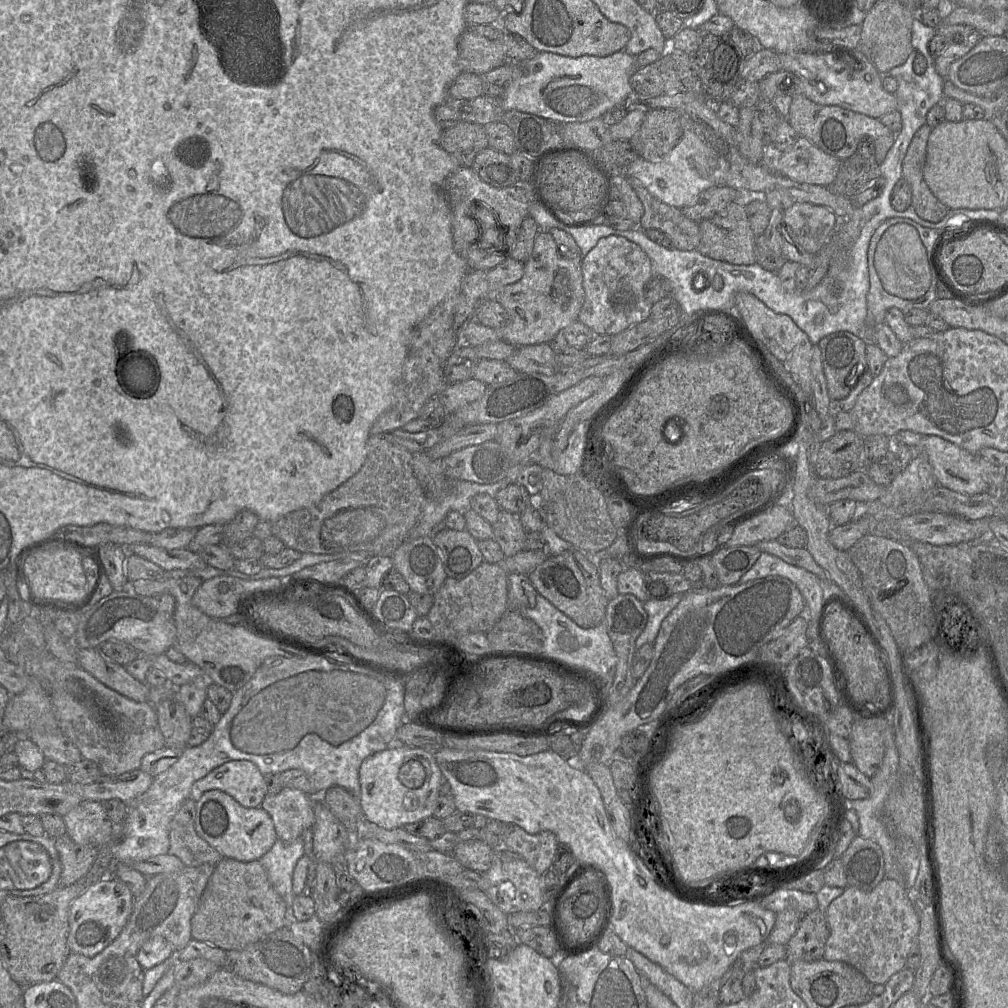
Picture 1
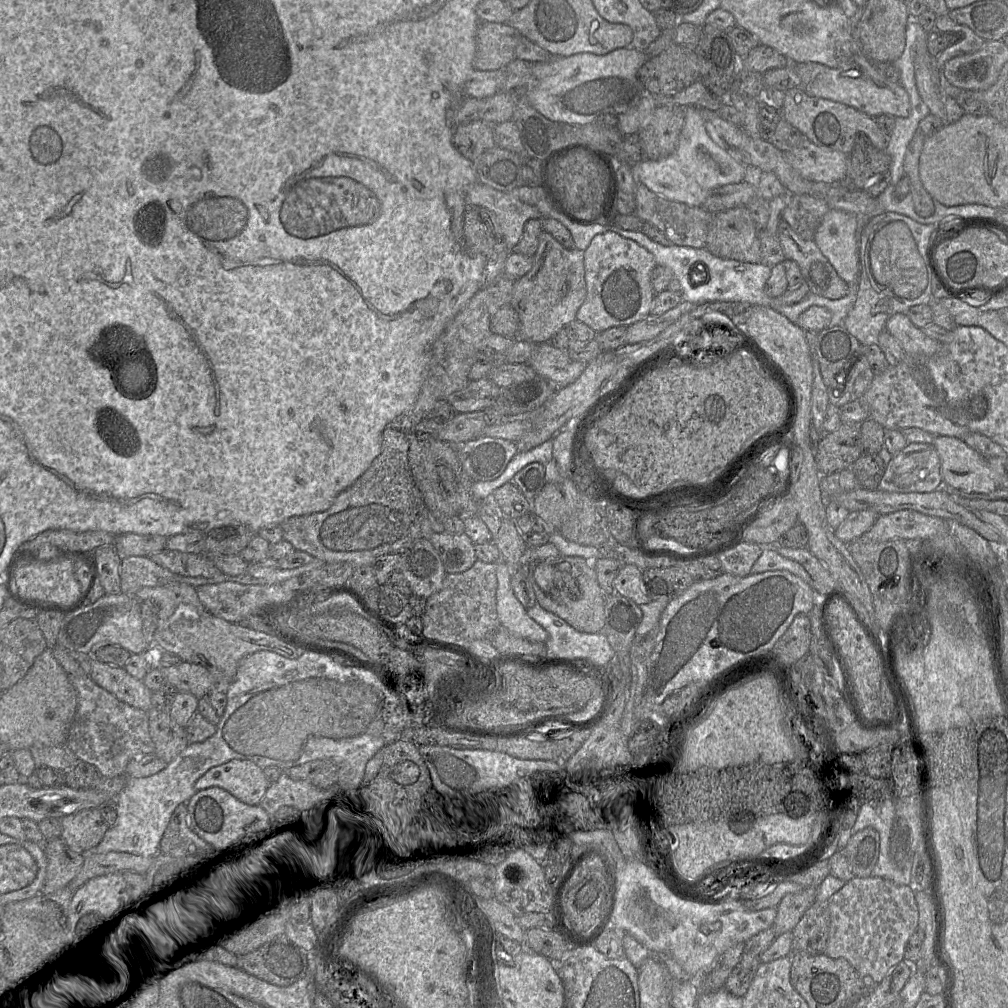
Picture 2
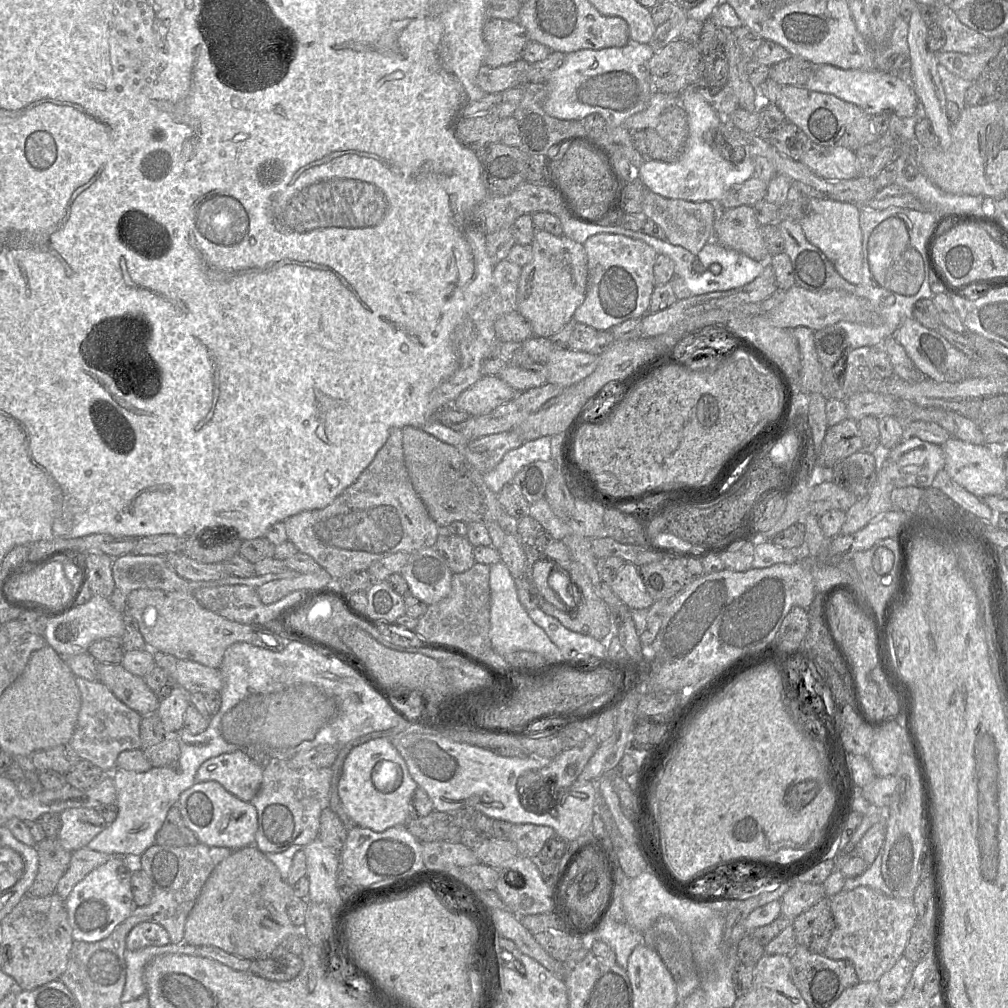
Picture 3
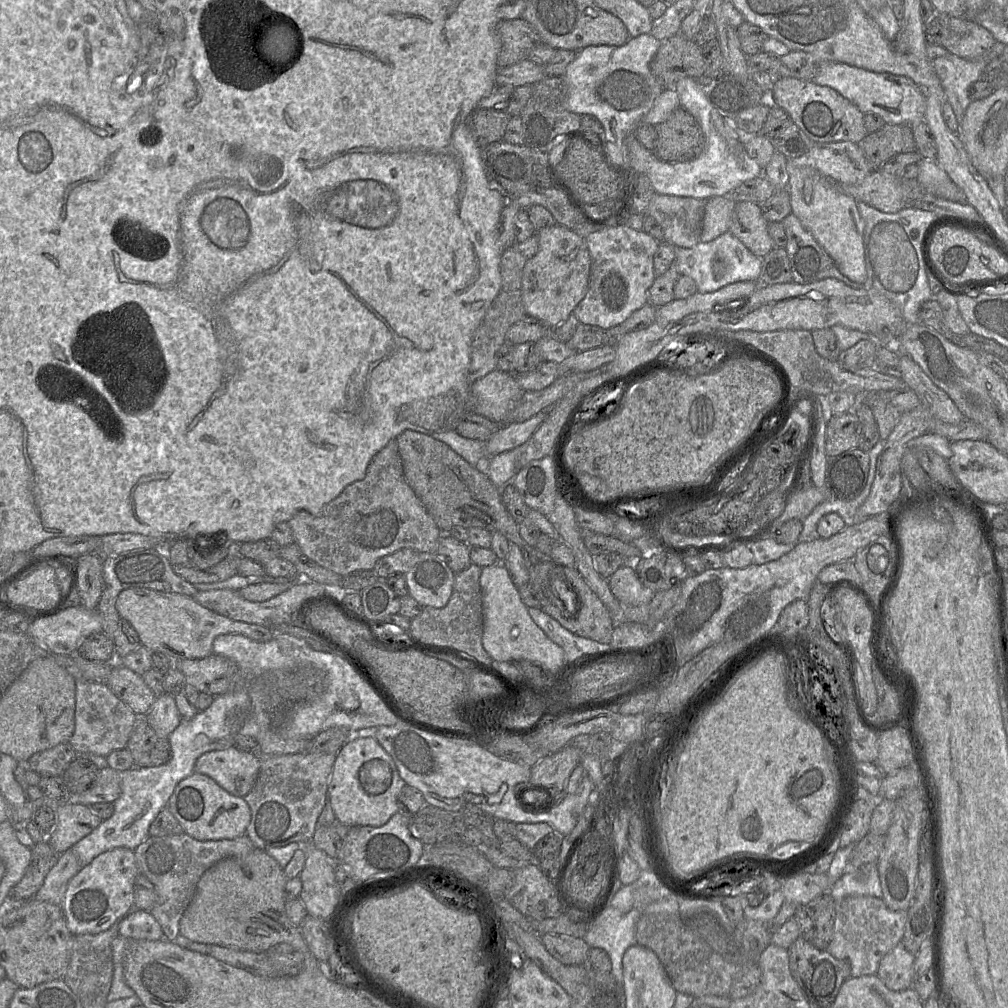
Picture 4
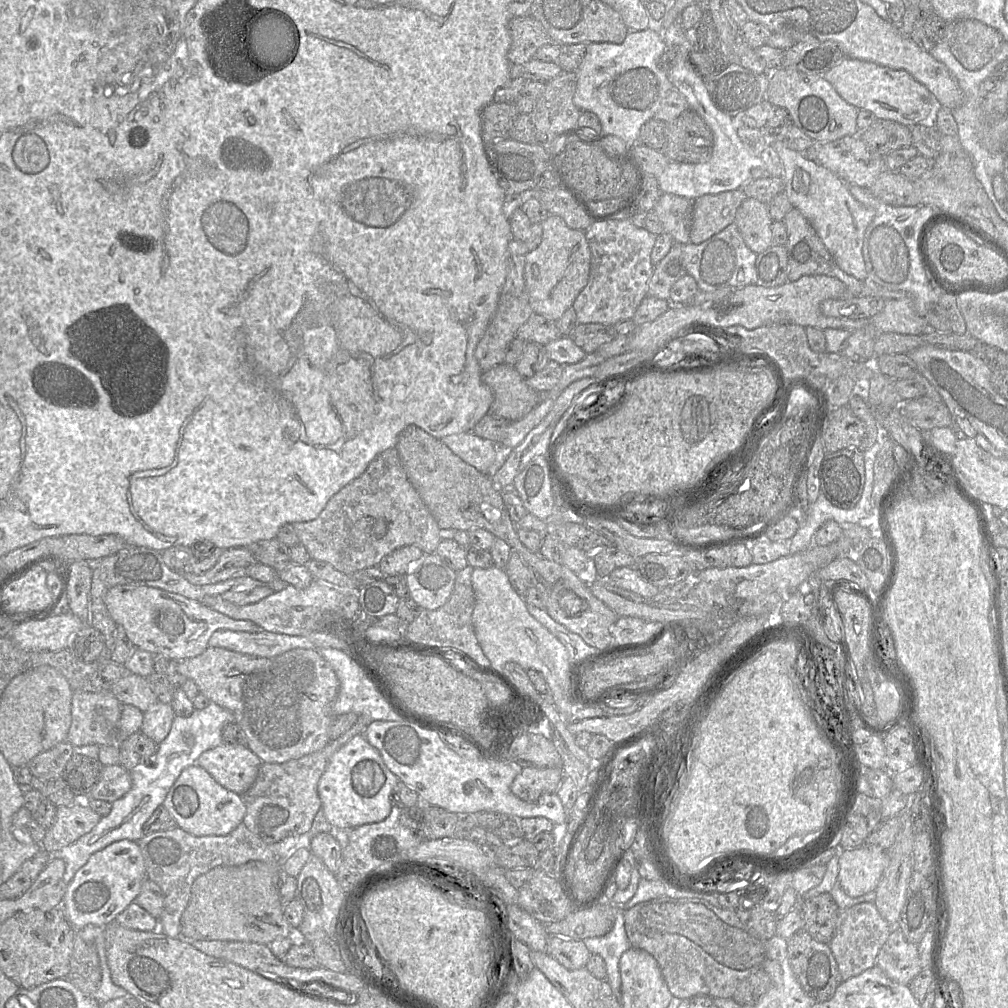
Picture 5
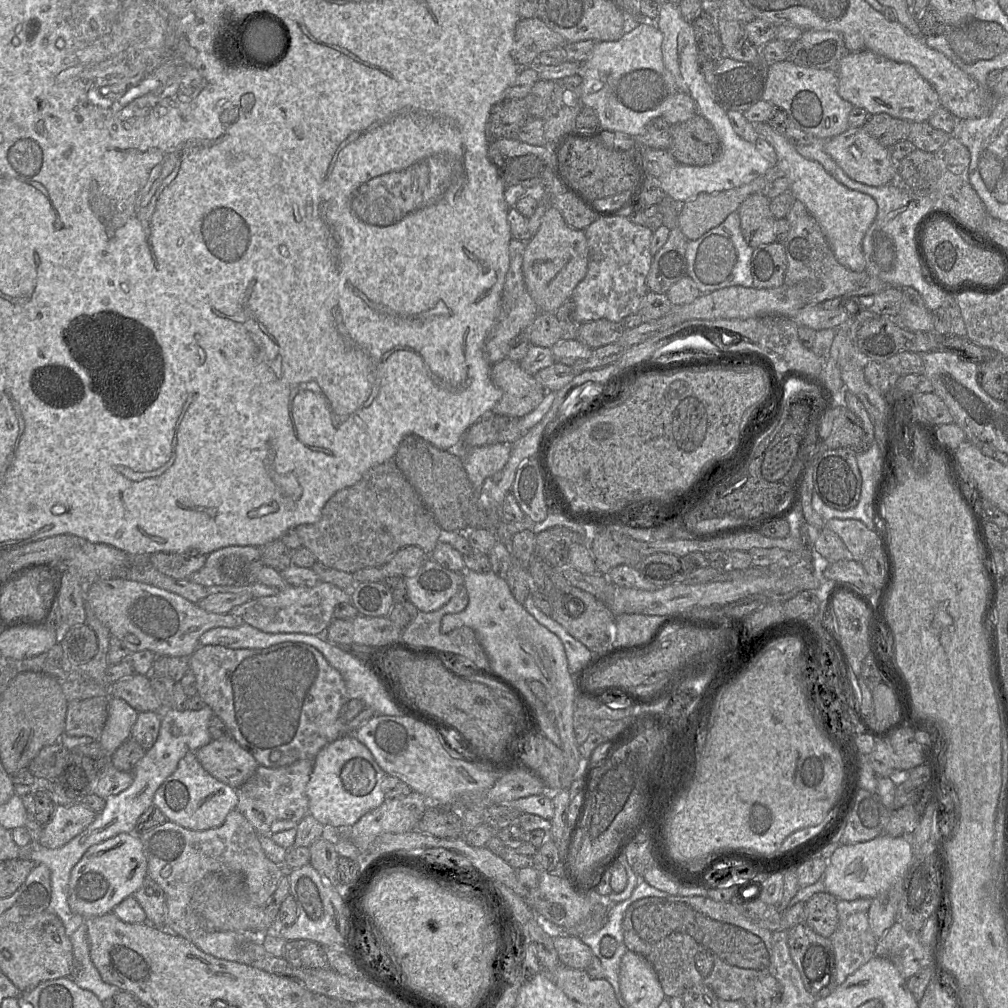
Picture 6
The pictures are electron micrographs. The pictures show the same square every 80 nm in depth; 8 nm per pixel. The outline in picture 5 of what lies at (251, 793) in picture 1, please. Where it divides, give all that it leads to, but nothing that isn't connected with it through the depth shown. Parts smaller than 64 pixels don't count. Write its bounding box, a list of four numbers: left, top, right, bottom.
[197,742,261,795]

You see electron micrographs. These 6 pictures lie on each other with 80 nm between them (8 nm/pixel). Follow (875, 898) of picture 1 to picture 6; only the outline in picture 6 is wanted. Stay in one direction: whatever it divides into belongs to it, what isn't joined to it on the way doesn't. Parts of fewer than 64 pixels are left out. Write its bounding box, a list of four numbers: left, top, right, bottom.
[830,912,877,985]

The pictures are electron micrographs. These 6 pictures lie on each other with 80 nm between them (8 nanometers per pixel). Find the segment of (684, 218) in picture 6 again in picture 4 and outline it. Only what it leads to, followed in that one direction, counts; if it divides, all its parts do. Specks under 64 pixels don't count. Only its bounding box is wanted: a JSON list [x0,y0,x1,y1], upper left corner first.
[700,196,736,242]

